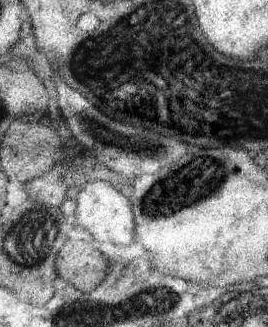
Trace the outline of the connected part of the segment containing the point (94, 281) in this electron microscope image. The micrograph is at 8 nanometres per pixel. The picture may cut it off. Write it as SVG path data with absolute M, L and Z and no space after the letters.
M87 242L67 245L57 262L58 276L84 293L93 292L106 279L111 267L95 243Z

